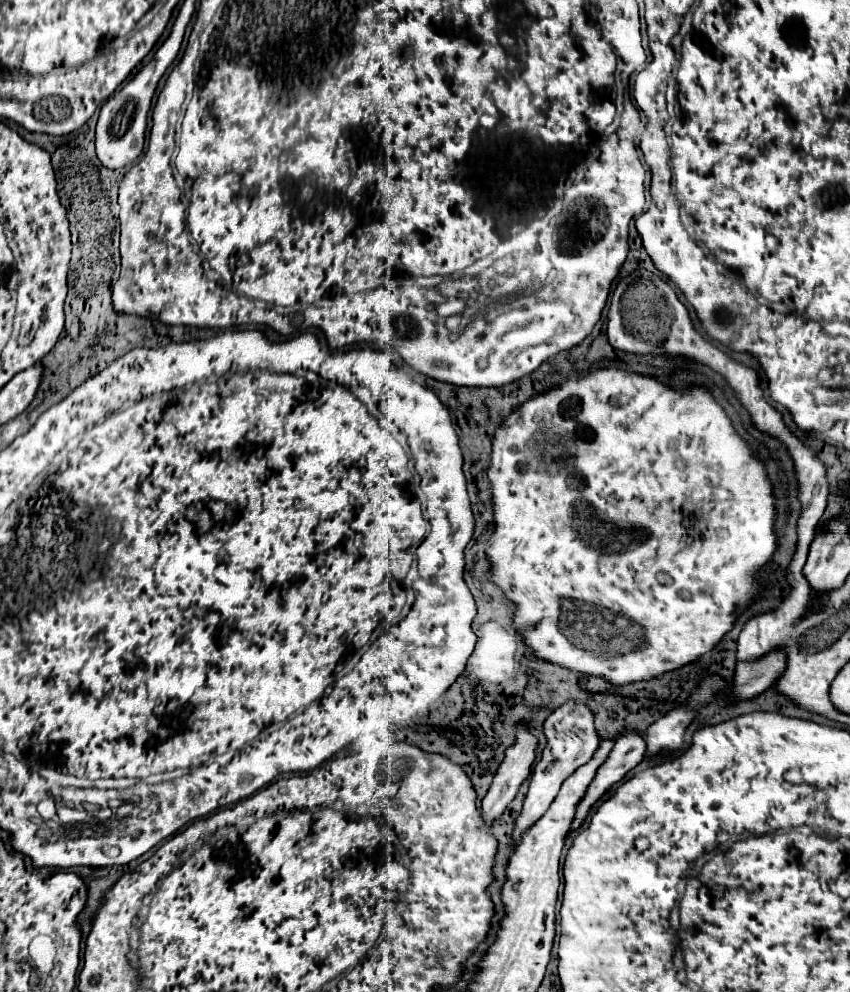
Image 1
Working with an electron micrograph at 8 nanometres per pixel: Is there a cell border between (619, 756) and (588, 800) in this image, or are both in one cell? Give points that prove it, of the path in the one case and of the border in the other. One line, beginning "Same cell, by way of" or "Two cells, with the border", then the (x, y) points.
Same cell, by way of (602, 776)

